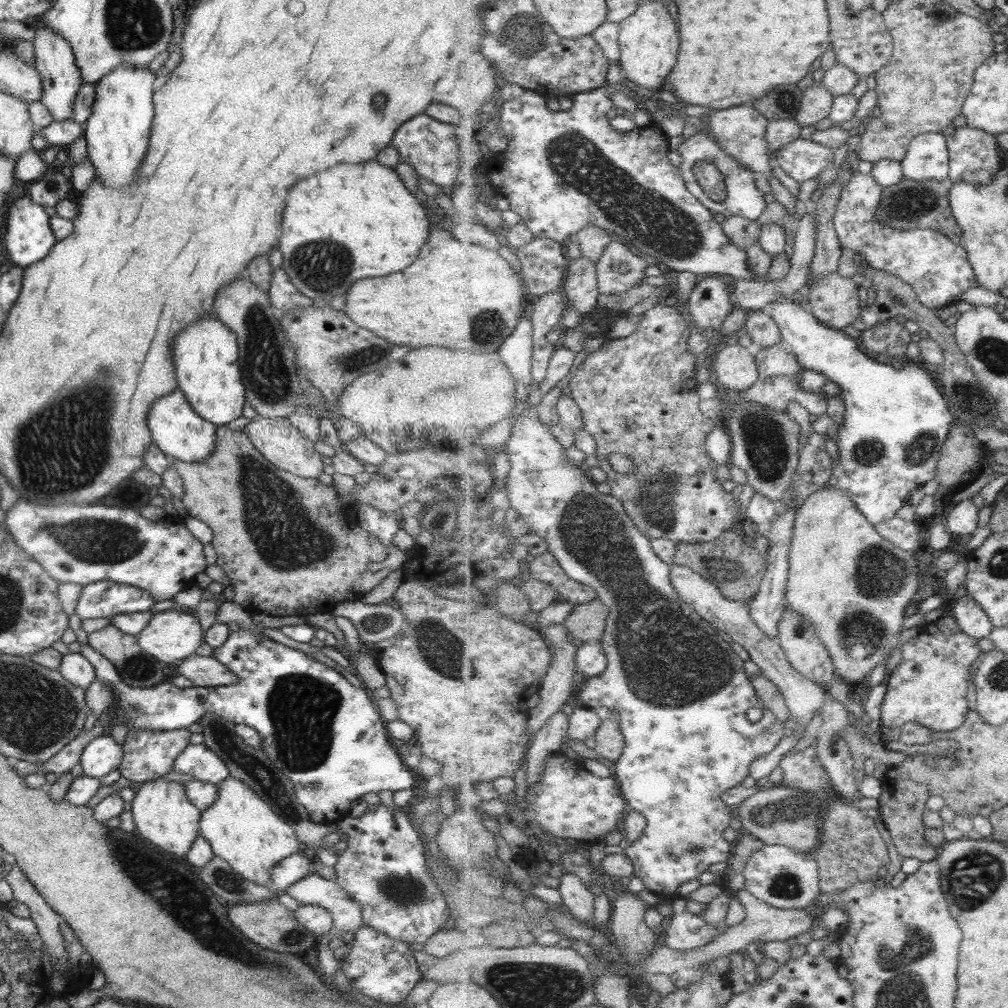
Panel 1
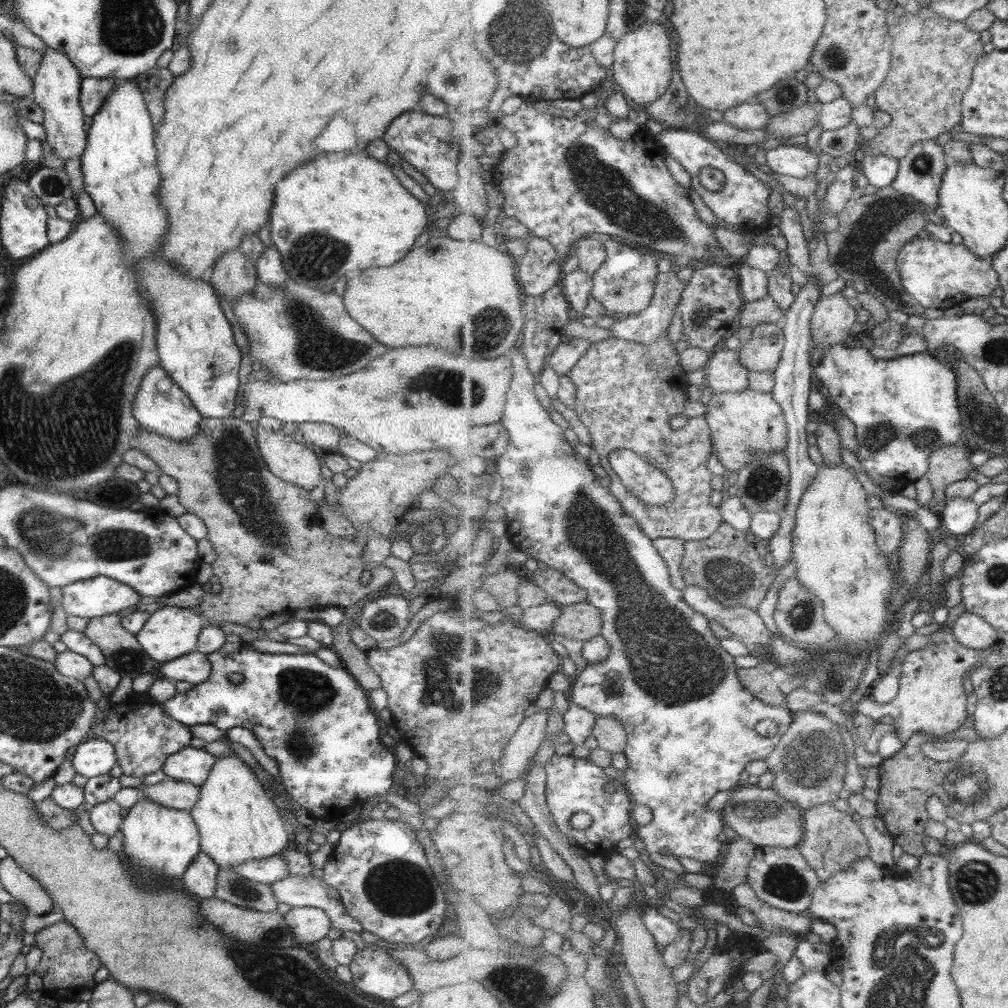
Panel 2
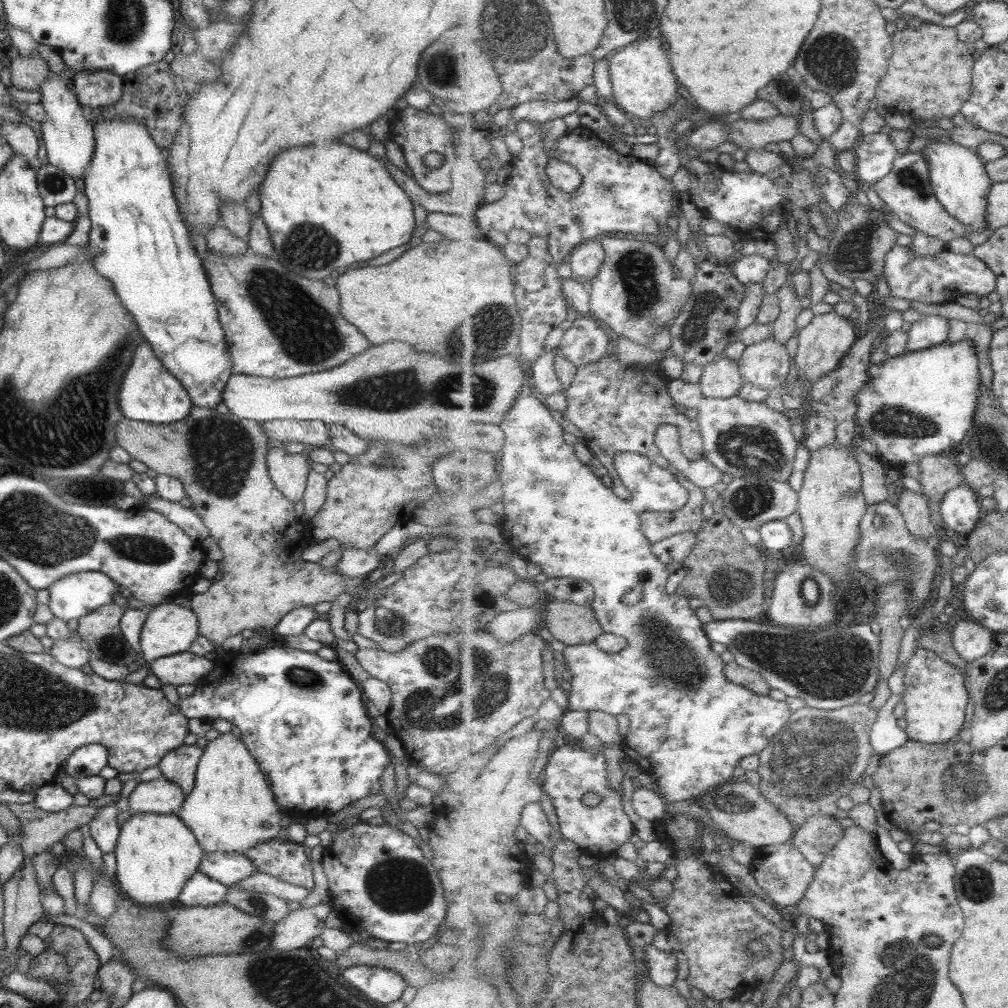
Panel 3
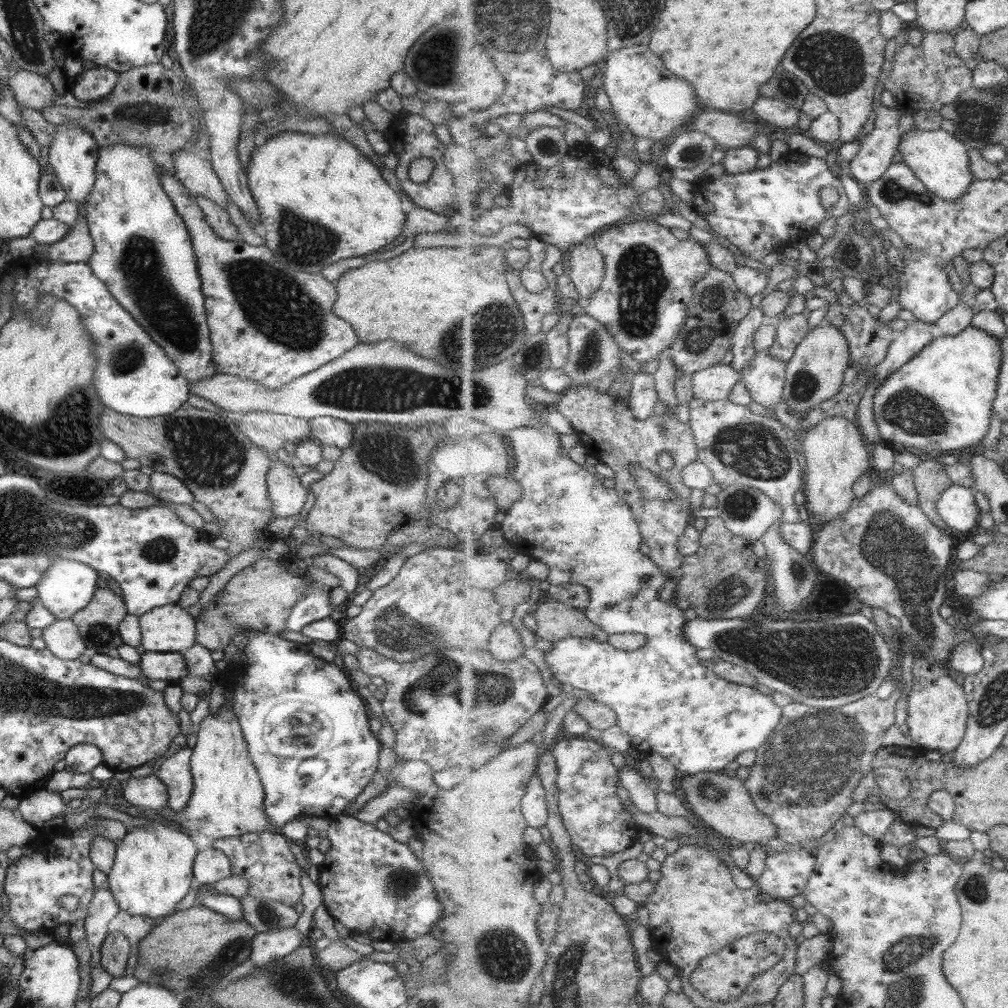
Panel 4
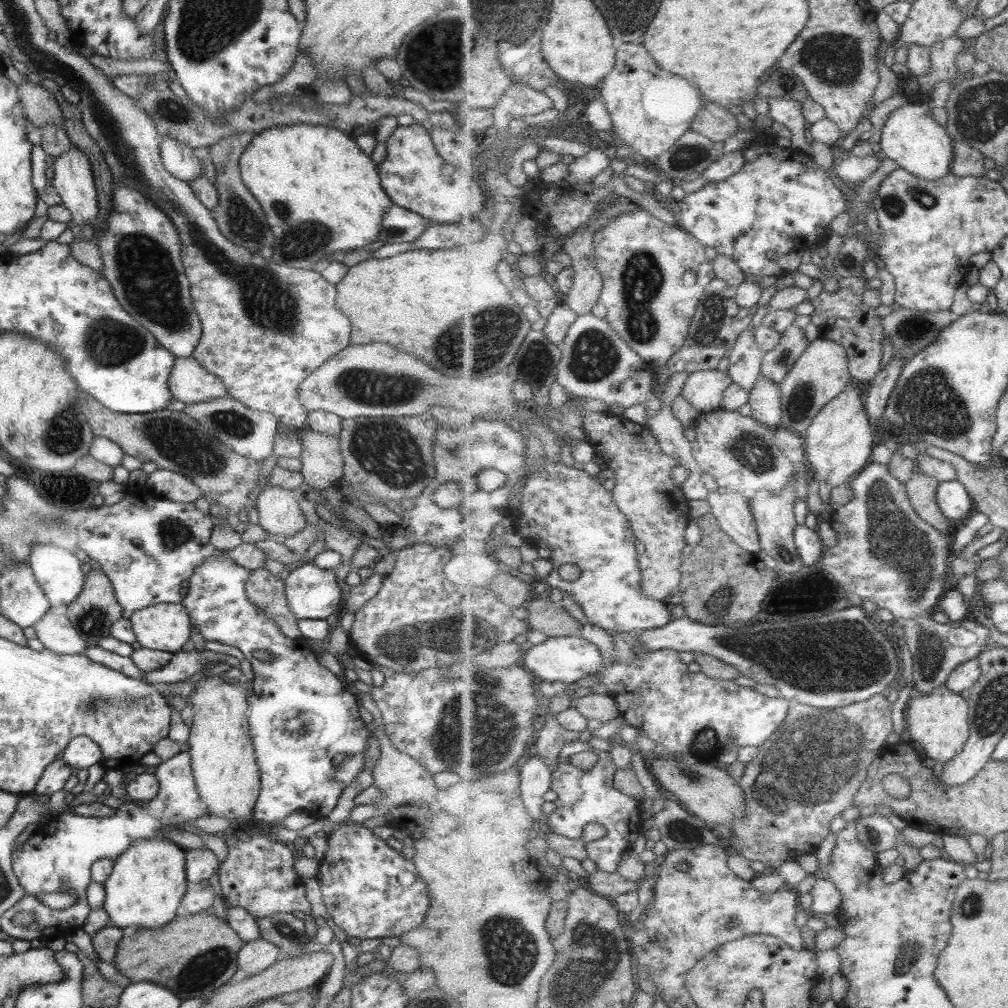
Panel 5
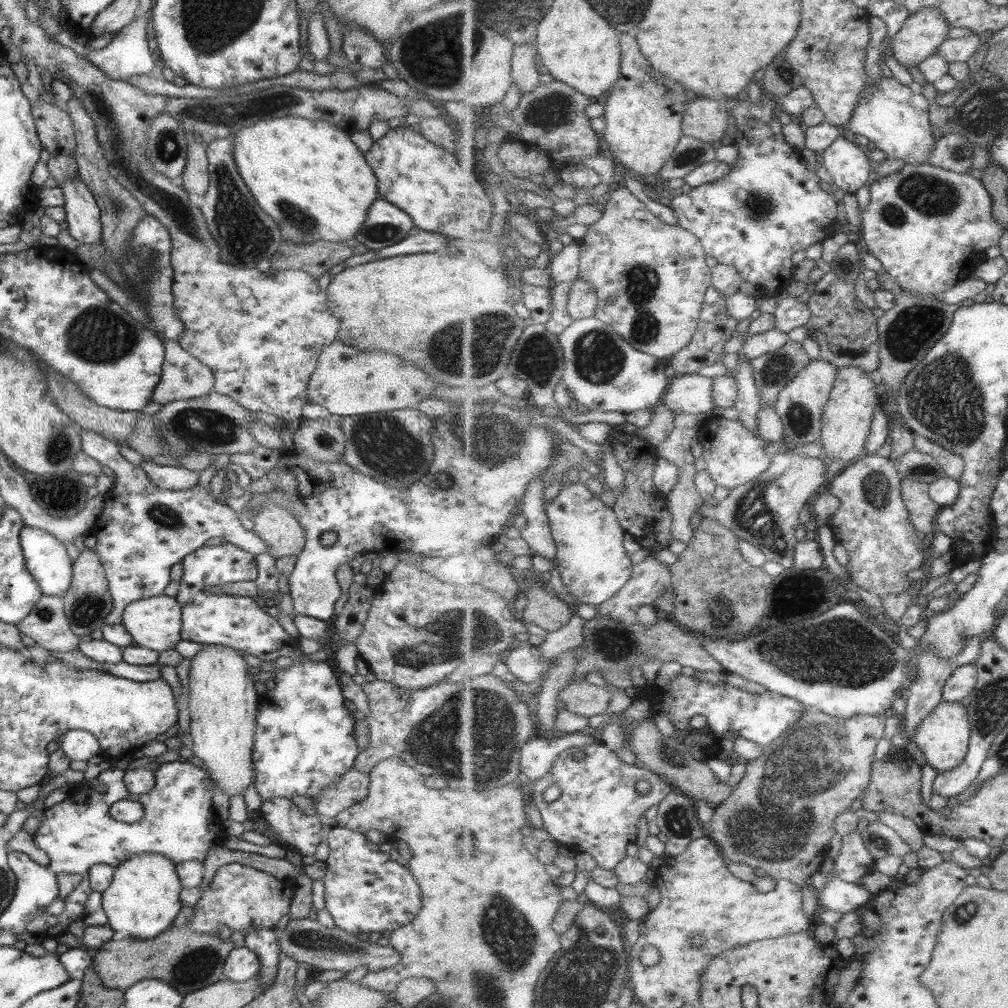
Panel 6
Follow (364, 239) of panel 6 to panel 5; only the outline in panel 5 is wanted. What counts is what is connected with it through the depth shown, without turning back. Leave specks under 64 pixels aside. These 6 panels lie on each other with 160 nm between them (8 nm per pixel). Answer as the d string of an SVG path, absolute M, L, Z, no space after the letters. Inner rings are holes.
M391 203L383 211L376 240L381 244L413 242L428 224L429 222L416 212Z

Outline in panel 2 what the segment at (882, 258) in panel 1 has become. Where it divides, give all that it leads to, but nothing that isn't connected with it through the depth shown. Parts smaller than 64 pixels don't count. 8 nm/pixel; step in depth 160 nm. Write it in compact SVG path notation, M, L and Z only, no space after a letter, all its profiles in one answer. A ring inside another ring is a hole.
M915 237L897 256L903 287L923 307L940 308L946 314L962 302L978 296L987 297L1000 286L1000 277L989 260L977 258L964 243L941 242L932 237Z

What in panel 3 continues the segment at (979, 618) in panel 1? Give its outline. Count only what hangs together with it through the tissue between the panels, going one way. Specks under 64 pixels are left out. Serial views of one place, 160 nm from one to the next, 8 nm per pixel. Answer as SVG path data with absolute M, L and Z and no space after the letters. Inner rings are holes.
M972 618L957 622L952 635L955 650L970 663L983 658L995 645L993 631Z

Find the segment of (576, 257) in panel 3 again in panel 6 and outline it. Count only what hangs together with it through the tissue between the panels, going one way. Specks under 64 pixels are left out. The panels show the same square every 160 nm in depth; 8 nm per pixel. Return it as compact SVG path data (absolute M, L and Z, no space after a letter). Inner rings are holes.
M577 278L571 286L567 311L574 321L596 317L599 302L595 287L591 283Z

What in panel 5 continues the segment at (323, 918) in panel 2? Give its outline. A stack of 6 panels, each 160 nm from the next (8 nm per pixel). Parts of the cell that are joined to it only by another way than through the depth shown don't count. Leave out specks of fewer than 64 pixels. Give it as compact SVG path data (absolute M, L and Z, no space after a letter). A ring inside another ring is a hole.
M258 938L241 945L237 951L236 969L243 970L248 977L265 970L278 958L278 948L262 938Z

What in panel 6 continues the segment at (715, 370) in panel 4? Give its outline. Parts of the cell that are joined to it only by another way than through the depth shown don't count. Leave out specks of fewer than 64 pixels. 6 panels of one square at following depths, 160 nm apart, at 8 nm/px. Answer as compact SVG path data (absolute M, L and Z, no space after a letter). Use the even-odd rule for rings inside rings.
M697 373L676 375L670 381L663 403L677 414L709 414L714 410L713 383L711 377Z

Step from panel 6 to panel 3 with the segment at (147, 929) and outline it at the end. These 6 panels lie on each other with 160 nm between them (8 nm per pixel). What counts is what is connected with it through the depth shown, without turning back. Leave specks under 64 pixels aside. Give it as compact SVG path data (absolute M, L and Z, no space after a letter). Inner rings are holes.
M136 813L120 825L114 848L114 882L118 892L144 906L176 903L187 880L195 875L201 847L176 814Z

